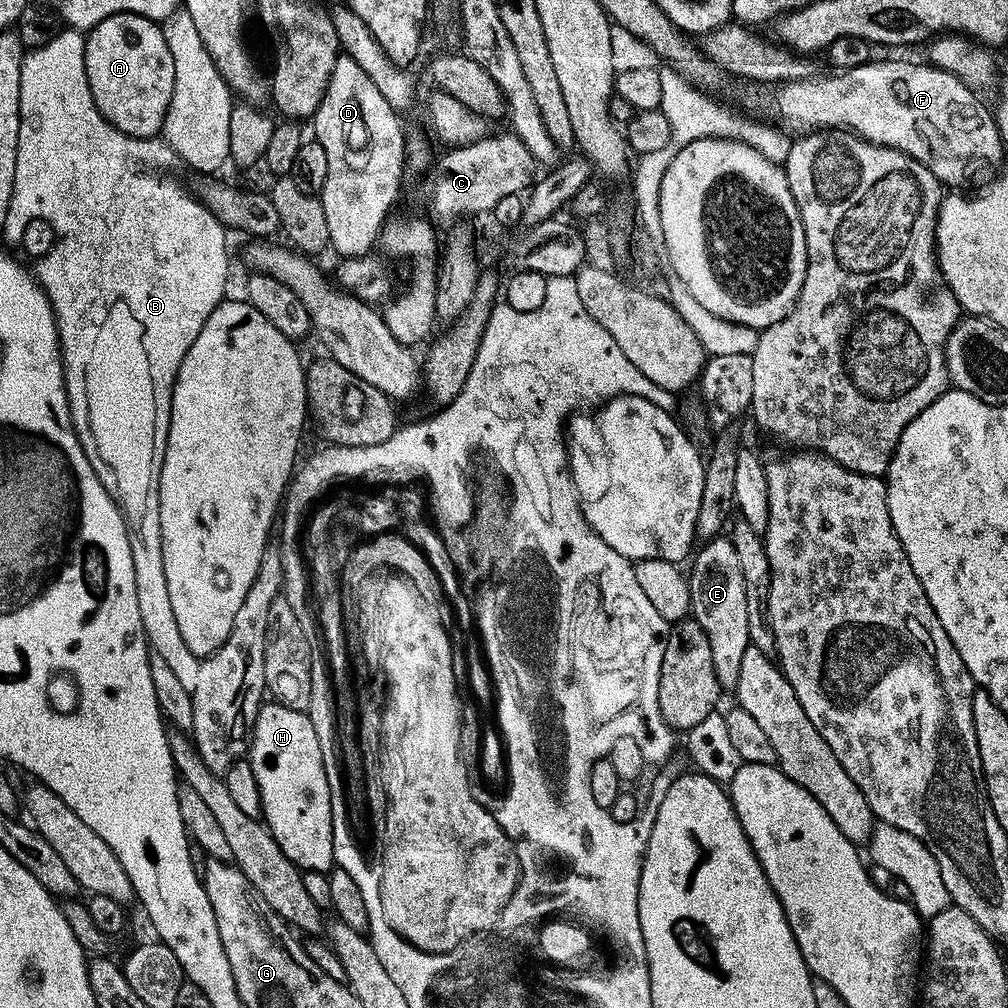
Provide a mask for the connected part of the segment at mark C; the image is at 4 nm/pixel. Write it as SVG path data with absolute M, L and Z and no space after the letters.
M508 130L497 136L489 134L473 144L449 147L445 152L448 153L437 164L435 161L422 176L427 215L437 225L448 226L466 218L462 216L476 216L479 212L491 213L499 200L507 195L523 193L538 176L534 154L526 148L522 138Z

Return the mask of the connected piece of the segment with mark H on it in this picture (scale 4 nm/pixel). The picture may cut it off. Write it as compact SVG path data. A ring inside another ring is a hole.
M265 702L261 704L258 714L256 715L256 725L250 729L250 763L254 770L254 778L258 778L258 790L262 798L262 813L263 823L271 832L278 846L282 850L282 854L300 870L310 870L327 873L333 867L332 859L332 807L330 806L330 786L326 782L326 770L322 766L322 750L318 746L318 734L314 734L314 726L310 722L307 712L299 712L290 706L279 702Z

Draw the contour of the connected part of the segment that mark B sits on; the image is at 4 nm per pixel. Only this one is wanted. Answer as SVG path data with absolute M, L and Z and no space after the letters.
M60 30L51 36L40 48L31 49L25 55L20 67L20 125L18 126L18 150L14 166L14 194L10 198L10 210L6 214L6 225L22 229L31 219L42 218L50 222L56 232L53 248L35 261L34 275L38 283L44 287L52 312L56 315L56 329L60 335L60 356L64 359L64 381L68 405L72 415L72 429L86 450L90 464L98 474L98 478L106 490L115 498L120 513L128 527L130 550L134 558L134 586L138 586L138 610L142 614L142 626L155 655L165 659L170 670L191 692L198 683L198 666L201 657L195 656L186 646L182 634L178 630L178 621L174 619L174 609L170 602L170 590L166 590L166 570L162 566L162 530L160 529L160 471L166 454L166 438L170 426L170 410L172 409L172 391L178 370L182 366L182 358L186 358L186 350L194 346L194 338L202 334L202 326L206 326L206 318L214 314L214 310L226 299L224 292L228 288L228 240L226 229L203 201L192 196L176 180L163 176L160 172L147 172L147 168L156 168L163 162L172 168L178 164L178 157L173 148L168 147L162 138L138 138L128 136L115 128L98 110L94 98L90 94L90 86L86 78L86 62L84 61L85 37L76 30Z

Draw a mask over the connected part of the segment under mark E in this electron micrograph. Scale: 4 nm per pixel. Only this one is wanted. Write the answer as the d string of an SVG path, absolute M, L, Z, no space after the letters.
M727 535L716 536L701 548L704 549L691 557L692 569L686 572L692 603L690 616L698 622L698 626L702 626L702 630L706 630L710 638L710 658L714 658L714 674L721 689L732 690L738 682L738 666L742 664L742 654L750 646L742 566L738 563L738 554Z

